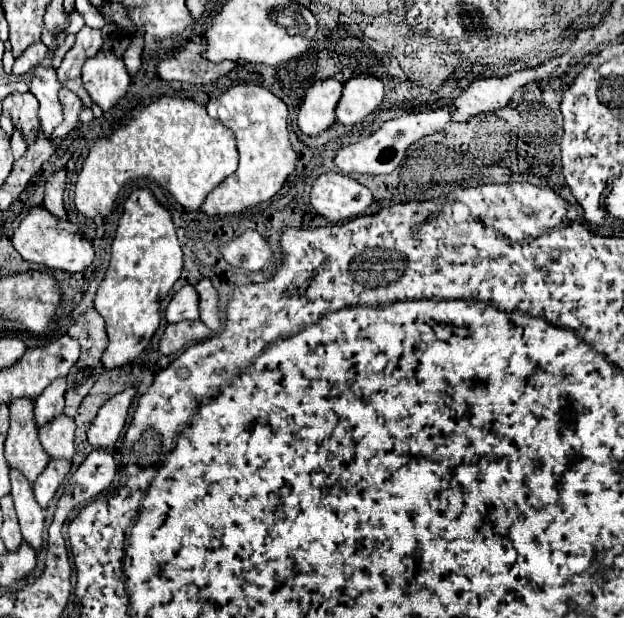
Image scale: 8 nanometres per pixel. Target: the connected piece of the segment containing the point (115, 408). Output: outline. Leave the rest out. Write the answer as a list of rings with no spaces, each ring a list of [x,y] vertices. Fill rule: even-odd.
[[[126,389],[118,395],[114,395],[112,399],[108,399],[98,415],[94,417],[86,437],[88,443],[96,449],[110,449],[114,447],[116,439],[120,437],[120,431],[124,429],[126,417],[128,417],[128,409],[132,403],[132,397],[136,395],[136,389]]]

